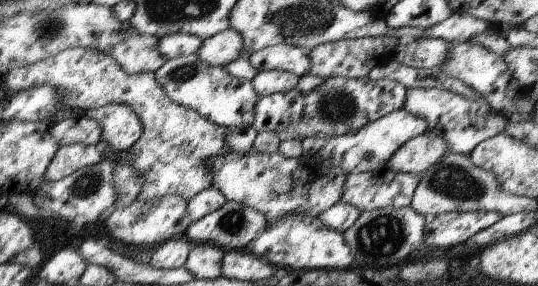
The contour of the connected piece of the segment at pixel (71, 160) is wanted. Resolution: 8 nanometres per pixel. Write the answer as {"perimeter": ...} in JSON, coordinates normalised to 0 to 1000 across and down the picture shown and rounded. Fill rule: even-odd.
{"perimeter":[[[117,503],[110,510],[91,559],[82,598],[84,633],[110,633],[152,584],[177,577],[191,538],[178,510],[154,503]]]}

